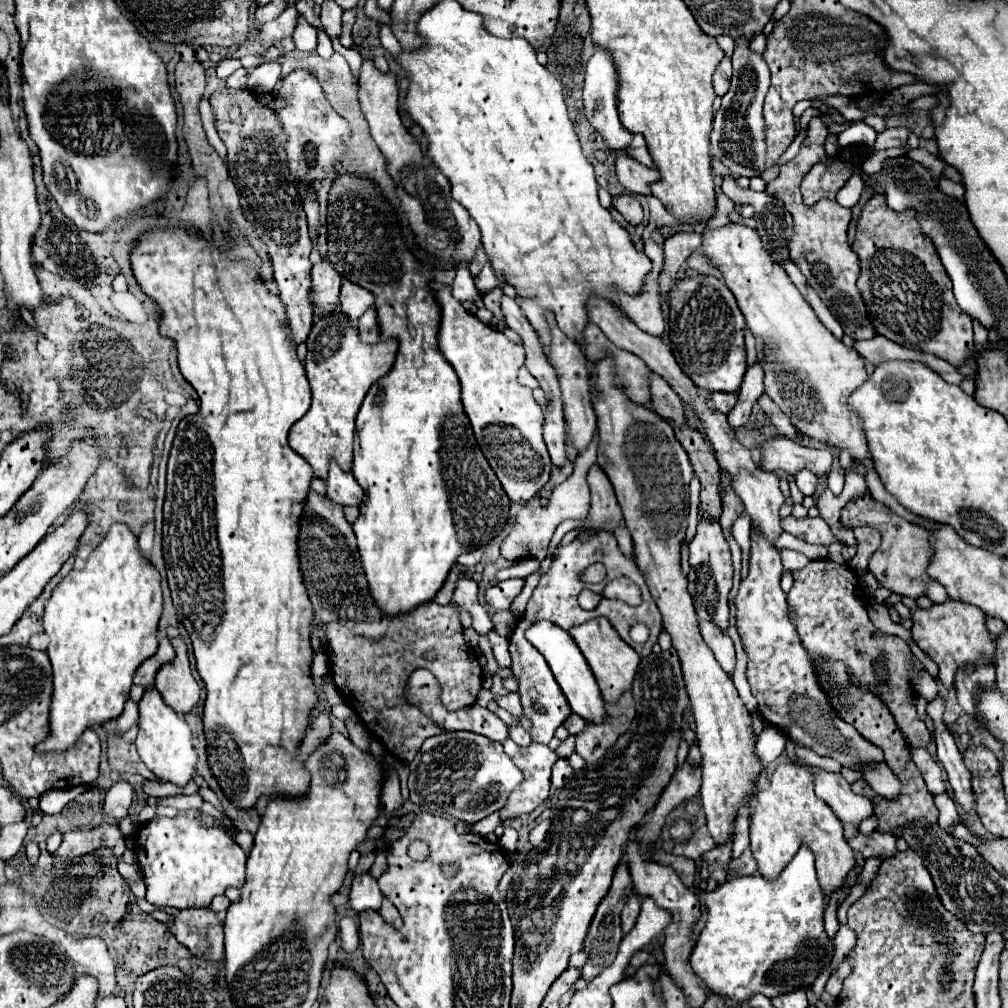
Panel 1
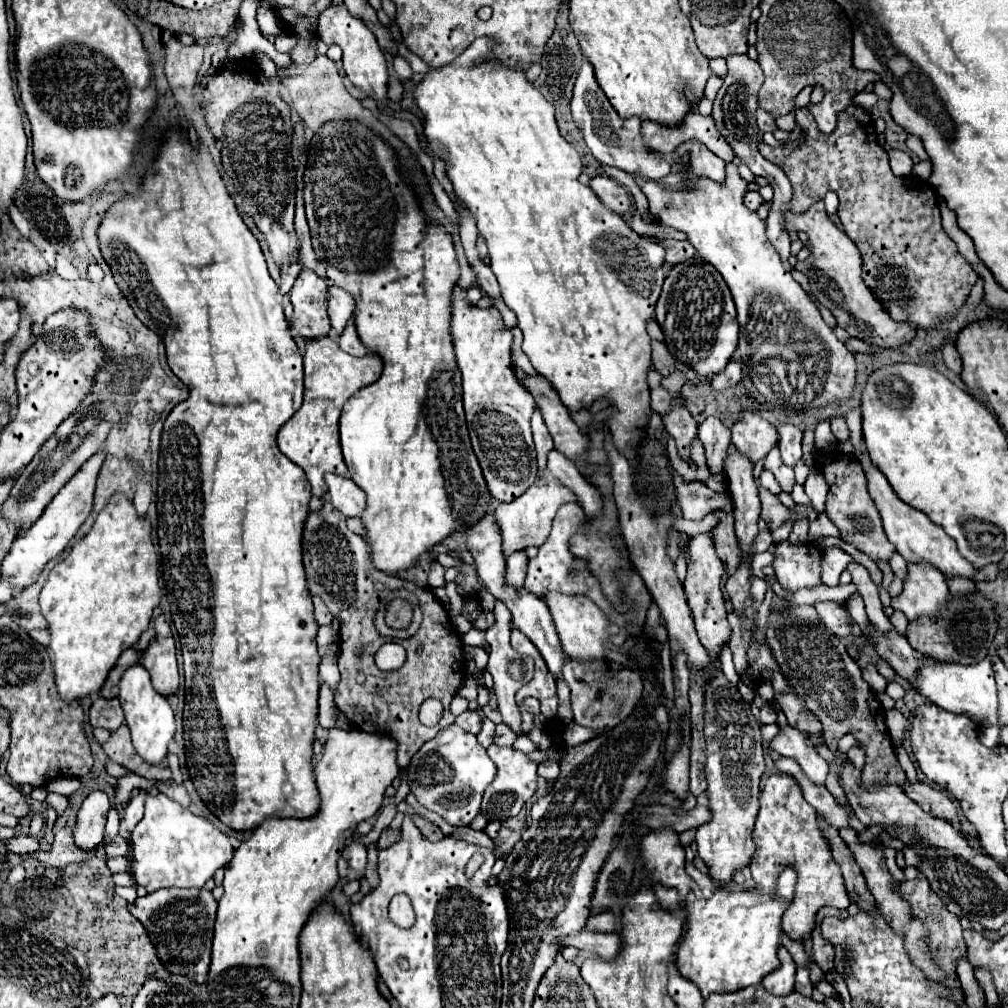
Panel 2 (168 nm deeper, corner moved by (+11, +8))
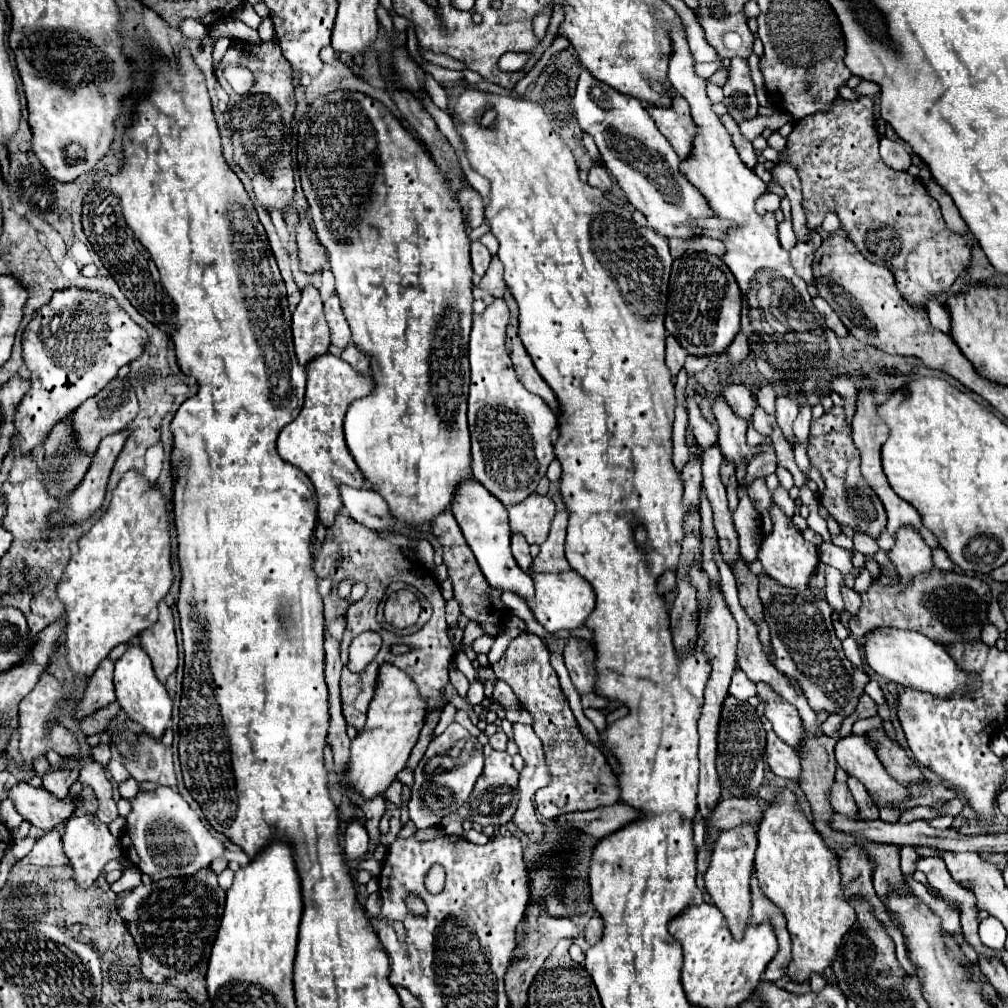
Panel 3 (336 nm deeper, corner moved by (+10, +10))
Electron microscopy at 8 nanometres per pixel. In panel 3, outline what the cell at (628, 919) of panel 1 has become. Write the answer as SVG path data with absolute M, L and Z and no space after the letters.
M592 917L592 919L588 921L588 925L586 925L586 931L584 931L584 939L586 939L586 943L596 945L596 943L602 939L602 931L604 931L604 927L602 927L602 919L600 919L600 917Z

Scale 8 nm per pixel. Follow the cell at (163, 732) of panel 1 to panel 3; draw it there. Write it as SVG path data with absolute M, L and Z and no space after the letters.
M132 643L132 647L126 649L126 653L116 661L116 669L114 669L114 685L116 685L116 699L120 703L120 707L126 711L126 715L144 725L146 733L154 739L160 739L166 723L172 715L172 699L166 693L166 687L156 679L154 669L152 669L152 661L150 657L142 651L142 647L138 643Z

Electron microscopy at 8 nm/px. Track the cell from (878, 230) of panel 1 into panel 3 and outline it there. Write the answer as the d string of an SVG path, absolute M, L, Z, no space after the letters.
M838 97L828 111L818 111L794 123L794 129L788 135L788 151L786 155L782 153L780 163L792 163L798 169L802 179L804 211L810 229L818 229L826 213L834 211L856 249L868 261L888 263L902 297L914 305L924 305L928 295L938 295L948 289L968 267L970 249L960 233L954 233L946 227L938 201L926 193L920 179L910 177L908 173L896 173L880 161L878 141L880 137L874 127L872 99L858 97L856 101L846 101Z

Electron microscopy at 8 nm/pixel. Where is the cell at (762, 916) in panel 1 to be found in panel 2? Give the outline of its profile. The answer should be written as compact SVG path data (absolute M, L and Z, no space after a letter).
M785 867L775 883L775 893L763 895L755 889L725 889L717 887L711 899L697 899L689 891L687 903L687 933L677 949L677 969L701 989L707 999L711 993L733 993L749 985L757 985L781 967L777 951L781 947L781 915L795 897L797 873Z

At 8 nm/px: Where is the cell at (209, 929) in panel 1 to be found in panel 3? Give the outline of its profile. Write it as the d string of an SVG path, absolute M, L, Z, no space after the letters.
M202 869L196 875L170 877L150 885L138 885L116 897L116 911L128 923L130 935L140 951L142 973L152 983L172 981L190 999L202 1005L206 993L206 967L216 939L226 891L218 885L218 875L212 869Z

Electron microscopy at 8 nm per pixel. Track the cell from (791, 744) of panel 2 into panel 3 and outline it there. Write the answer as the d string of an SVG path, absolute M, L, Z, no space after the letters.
M758 683L756 687L758 697L764 701L764 715L772 723L776 735L794 749L798 749L798 745L802 743L804 727L796 707L790 707L790 703L782 703L782 699L778 699L774 691L770 691L768 683Z

